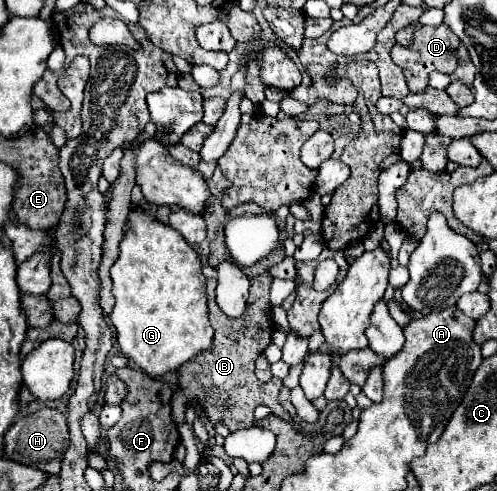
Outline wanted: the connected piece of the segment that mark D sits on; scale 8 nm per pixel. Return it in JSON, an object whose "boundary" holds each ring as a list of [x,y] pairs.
{"boundary":[[[447,24],[421,26],[421,30],[417,30],[417,34],[413,38],[413,46],[405,48],[405,46],[395,44],[393,50],[391,50],[391,56],[393,56],[393,62],[403,68],[409,90],[411,92],[423,92],[427,88],[427,82],[429,82],[429,72],[439,70],[439,72],[451,74],[457,68],[457,48],[459,48],[459,44],[461,44],[459,38],[449,30]]]}

